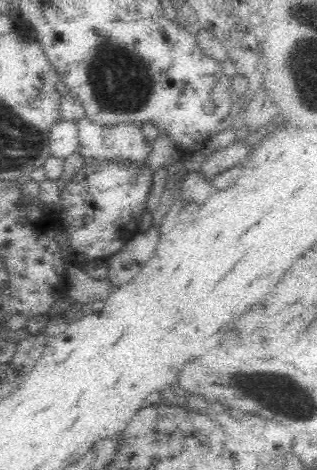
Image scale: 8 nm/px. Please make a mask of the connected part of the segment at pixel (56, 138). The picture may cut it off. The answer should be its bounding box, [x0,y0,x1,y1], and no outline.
[51,119,79,163]

